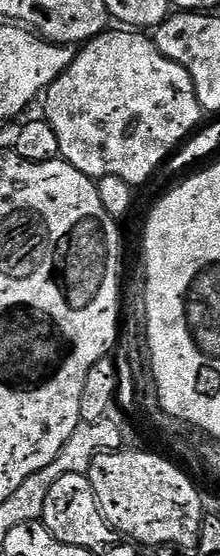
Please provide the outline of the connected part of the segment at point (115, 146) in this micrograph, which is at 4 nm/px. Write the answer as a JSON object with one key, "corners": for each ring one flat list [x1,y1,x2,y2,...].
{"corners":[[125,27,110,28,80,46,67,71,45,90,44,101,43,117,55,127,64,161,88,177,119,175,134,187,140,187,203,118,191,75,167,59,152,36]]}

